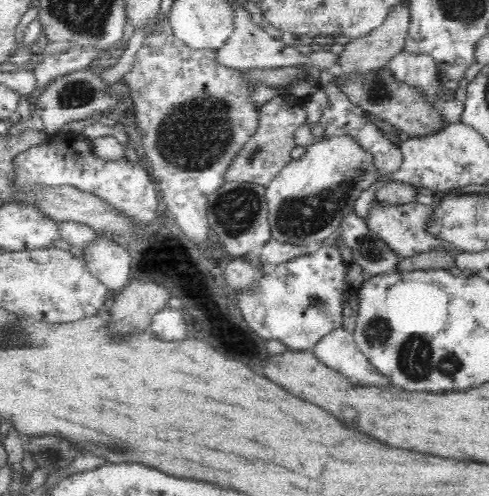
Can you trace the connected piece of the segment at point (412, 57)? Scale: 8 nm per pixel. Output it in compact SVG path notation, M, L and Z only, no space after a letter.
M402 50L389 60L388 68L394 73L396 81L425 92L425 98L430 102L436 98L436 94L440 94L439 73L431 54Z

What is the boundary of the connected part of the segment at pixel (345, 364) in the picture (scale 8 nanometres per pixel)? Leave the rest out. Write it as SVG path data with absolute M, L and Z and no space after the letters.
M342 328L326 334L311 350L318 359L346 378L368 386L389 386L390 379L383 377L358 349L354 336Z

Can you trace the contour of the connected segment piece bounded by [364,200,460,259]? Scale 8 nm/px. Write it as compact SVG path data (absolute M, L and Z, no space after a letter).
M374 200L368 210L368 216L364 220L371 232L379 236L402 259L440 248L440 246L447 248L449 252L453 252L457 256L460 253L459 249L426 231L426 220L432 214L432 210L432 206L424 206L415 200L403 205L392 205Z

